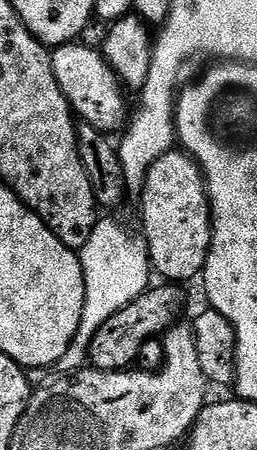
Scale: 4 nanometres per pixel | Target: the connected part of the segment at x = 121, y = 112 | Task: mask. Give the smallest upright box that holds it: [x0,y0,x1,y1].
[50,42,127,134]

